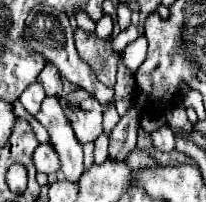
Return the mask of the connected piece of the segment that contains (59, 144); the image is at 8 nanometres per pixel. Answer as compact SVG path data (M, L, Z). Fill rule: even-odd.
M46 98L42 102L40 112L34 116L48 132L54 150L60 156L62 162L62 174L68 182L78 182L84 164L82 164L82 146L78 140L74 140L74 134L70 132L70 122L64 116L64 110L60 106L58 98Z

